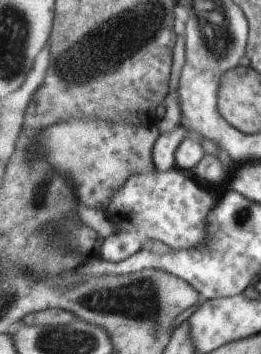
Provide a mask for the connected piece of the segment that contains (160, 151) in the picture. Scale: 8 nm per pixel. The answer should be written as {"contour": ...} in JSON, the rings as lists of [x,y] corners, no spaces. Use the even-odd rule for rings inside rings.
{"contour":[[[179,119],[172,131],[159,134],[153,144],[153,151],[151,151],[153,167],[162,172],[175,168],[174,153],[181,140],[184,139],[187,130],[184,121]]]}

